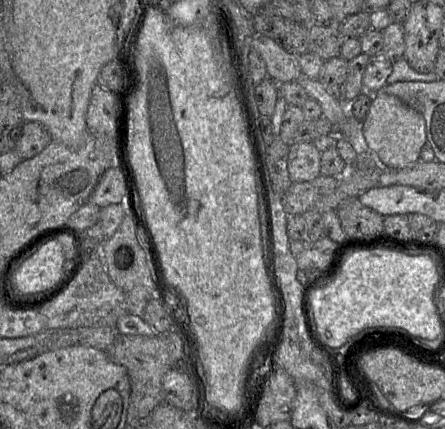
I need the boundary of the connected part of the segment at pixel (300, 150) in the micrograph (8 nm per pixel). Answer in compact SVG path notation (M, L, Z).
M312 142L289 146L287 168L293 183L312 182L320 174L321 152Z

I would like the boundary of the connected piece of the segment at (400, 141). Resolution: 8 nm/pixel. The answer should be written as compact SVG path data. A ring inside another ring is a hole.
M379 91L370 93L372 103L366 118L361 122L362 142L384 167L403 169L416 164L427 144L426 122L423 115L405 104L397 96Z

